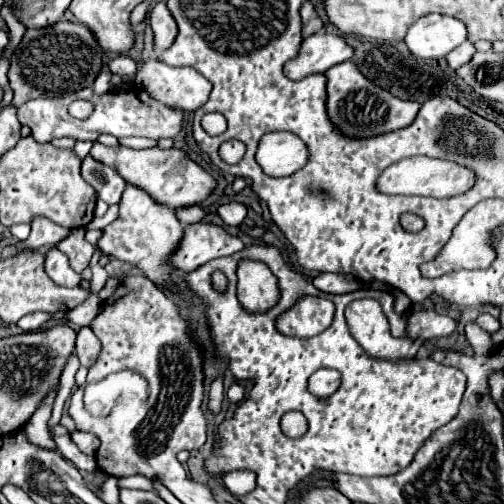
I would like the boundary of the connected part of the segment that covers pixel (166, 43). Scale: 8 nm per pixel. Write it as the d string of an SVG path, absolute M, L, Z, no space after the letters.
M157 2L155 8L149 14L149 24L153 28L153 36L155 36L155 50L167 50L175 36L177 36L177 24L171 16L171 12L167 10L165 2Z

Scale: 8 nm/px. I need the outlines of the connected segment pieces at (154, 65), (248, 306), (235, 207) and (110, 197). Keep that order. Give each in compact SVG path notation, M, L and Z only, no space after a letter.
M145 60L145 64L137 72L135 84L139 88L147 88L147 92L151 92L163 104L171 108L183 108L183 112L187 114L201 108L209 100L209 94L211 94L211 82L205 80L199 72L195 72L189 66L169 66L161 60Z
M243 260L237 276L237 298L247 312L269 312L277 304L280 296L278 280L263 262Z
M239 202L221 204L217 212L219 212L221 220L223 220L225 224L229 224L229 226L239 226L241 220L247 216L247 208L245 208L243 204L239 204Z
M87 156L81 164L81 174L95 188L97 198L107 202L109 206L119 204L121 194L123 194L127 184L113 168L109 168L109 166L93 160L91 156Z

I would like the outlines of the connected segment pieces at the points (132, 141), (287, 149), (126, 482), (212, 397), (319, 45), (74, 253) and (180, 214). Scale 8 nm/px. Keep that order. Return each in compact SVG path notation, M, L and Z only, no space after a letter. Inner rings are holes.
M126 137L123 140L119 140L123 146L132 149L145 149L151 148L151 146L157 146L157 140L151 140L151 138L143 137Z
M269 132L261 138L257 148L257 164L273 178L291 176L309 160L305 142L291 132Z
M140 474L120 478L119 487L120 489L129 488L129 489L138 489L138 490L155 490L153 488L152 481Z
M223 372L217 374L217 378L211 384L211 392L209 392L209 410L213 414L219 412L221 408L221 400L223 400Z
M317 32L301 42L299 54L283 66L289 80L301 80L309 74L323 74L331 66L341 64L353 56L353 48L337 34Z
M85 228L71 230L71 234L63 242L57 244L57 248L69 258L71 268L79 274L89 266L93 254L95 254L95 246L85 240Z
M197 206L197 208L179 208L179 210L175 210L175 214L177 214L177 218L183 226L197 224L199 220L201 222L205 220L205 210L201 206Z

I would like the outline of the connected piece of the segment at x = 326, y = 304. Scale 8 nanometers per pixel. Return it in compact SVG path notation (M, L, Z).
M301 298L289 312L279 316L277 330L285 336L311 338L327 330L333 322L335 306L327 298Z

